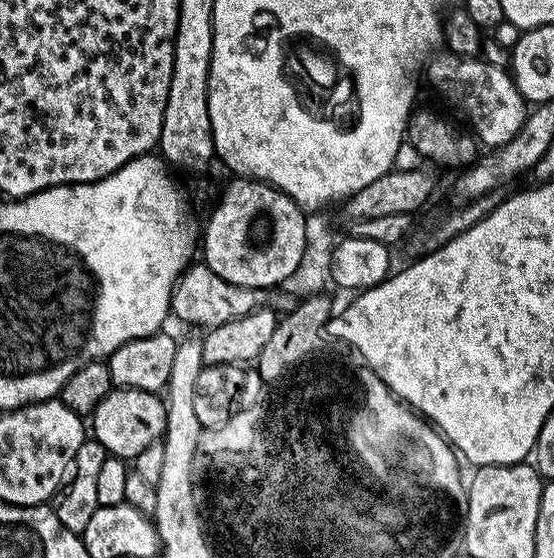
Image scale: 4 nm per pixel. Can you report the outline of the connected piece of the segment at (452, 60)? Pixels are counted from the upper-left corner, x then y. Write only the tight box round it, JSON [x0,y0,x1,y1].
[427,52,526,147]

